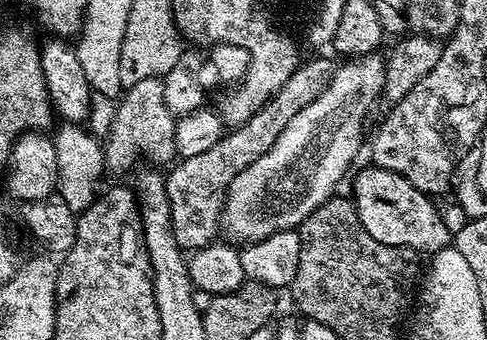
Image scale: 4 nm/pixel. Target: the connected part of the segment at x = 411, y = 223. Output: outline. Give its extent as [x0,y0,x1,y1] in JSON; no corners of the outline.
[352,168,452,255]

